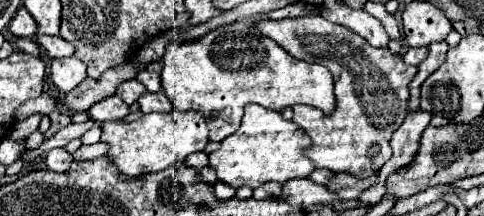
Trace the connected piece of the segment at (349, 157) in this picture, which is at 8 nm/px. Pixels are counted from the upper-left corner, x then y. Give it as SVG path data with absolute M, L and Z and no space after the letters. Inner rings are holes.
M323 16L261 20L257 30L277 42L293 58L307 64L323 64L335 76L337 106L331 114L305 104L293 106L293 122L305 130L313 146L305 152L317 168L349 172L367 178L391 158L391 134L403 122L409 106L409 82L417 66L407 66L389 48L373 48L365 38L333 24ZM357 84L357 86L355 86Z

